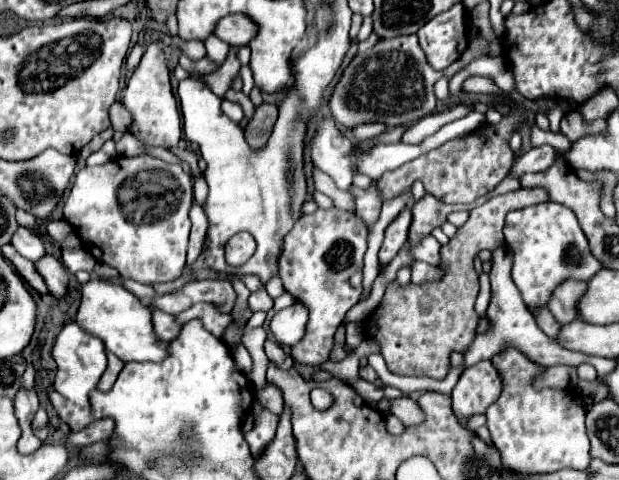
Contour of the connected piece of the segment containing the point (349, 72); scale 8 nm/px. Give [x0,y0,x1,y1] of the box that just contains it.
[329,34,487,128]

